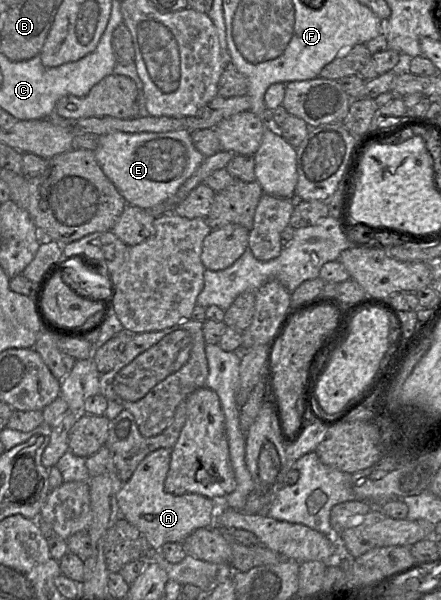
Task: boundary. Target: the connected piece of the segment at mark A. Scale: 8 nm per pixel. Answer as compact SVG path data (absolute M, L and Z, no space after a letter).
M160 448L148 454L137 466L132 477L124 482L117 494L121 518L135 526L146 537L152 552L166 543L182 543L199 528L215 524L220 502L198 494L173 495L165 490L171 449Z

